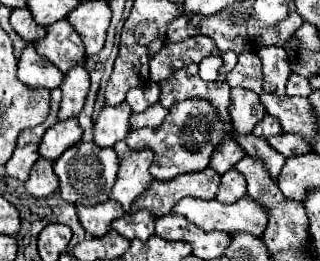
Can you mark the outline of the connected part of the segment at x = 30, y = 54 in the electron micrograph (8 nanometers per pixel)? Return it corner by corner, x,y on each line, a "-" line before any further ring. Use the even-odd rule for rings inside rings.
27,44
19,58
19,80
29,88
47,88
53,90
61,86
63,72
51,64
47,58
39,56
33,44

